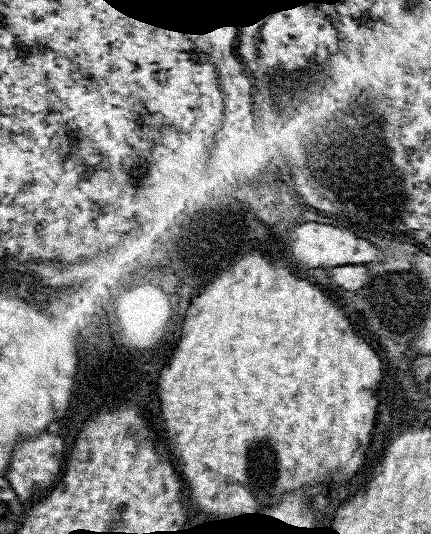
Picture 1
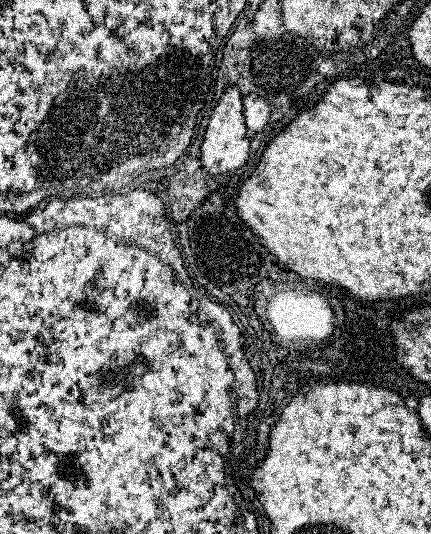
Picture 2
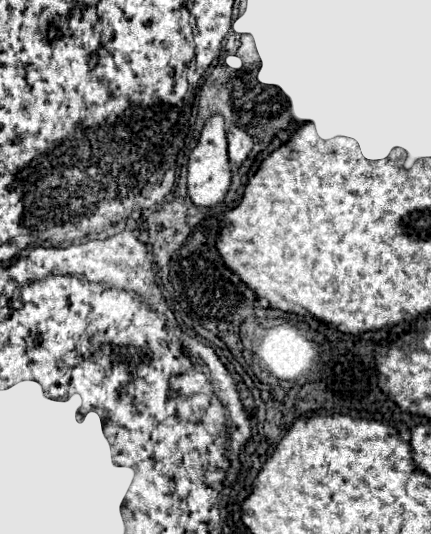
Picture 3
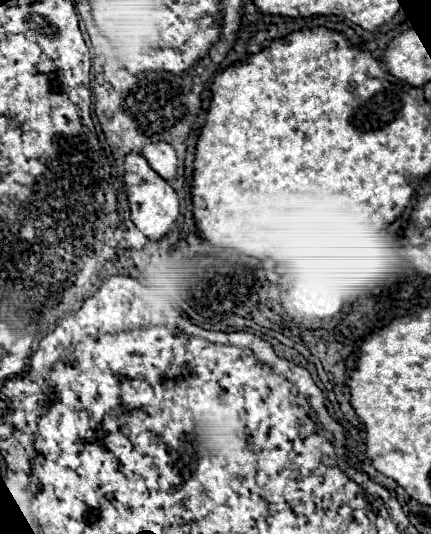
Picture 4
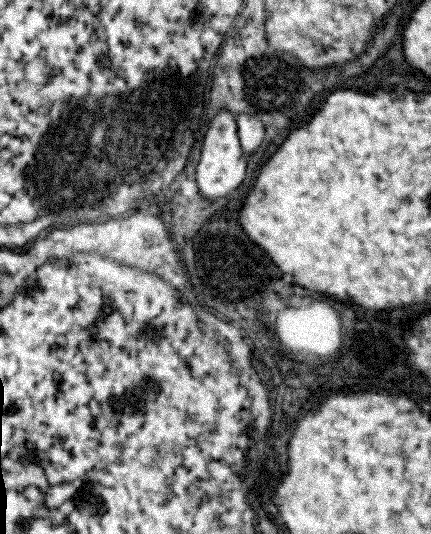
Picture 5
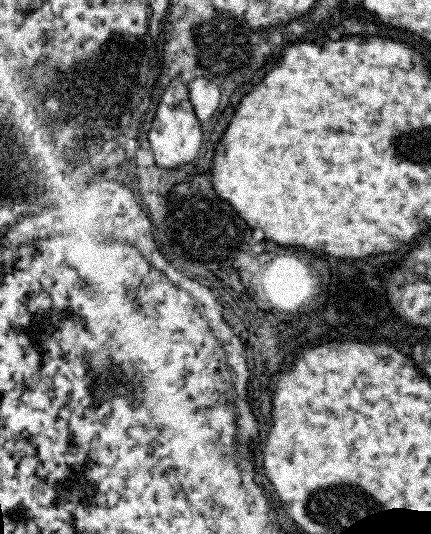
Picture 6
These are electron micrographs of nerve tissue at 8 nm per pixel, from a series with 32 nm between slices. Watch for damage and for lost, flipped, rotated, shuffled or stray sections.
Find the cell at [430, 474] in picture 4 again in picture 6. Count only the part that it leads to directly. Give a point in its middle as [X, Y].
[361, 445]

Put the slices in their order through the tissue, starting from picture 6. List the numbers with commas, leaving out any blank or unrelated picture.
6, 4, 5, 2, 1, 3

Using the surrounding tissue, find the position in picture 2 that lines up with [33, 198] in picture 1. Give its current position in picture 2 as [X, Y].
[168, 415]

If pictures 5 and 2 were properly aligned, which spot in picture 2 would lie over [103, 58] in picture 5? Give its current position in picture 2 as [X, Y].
[114, 32]

